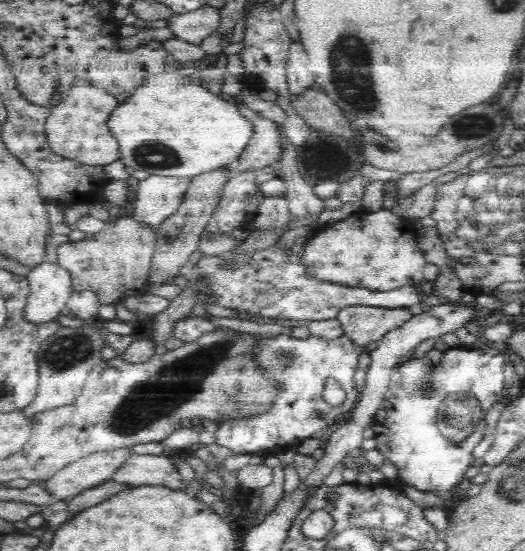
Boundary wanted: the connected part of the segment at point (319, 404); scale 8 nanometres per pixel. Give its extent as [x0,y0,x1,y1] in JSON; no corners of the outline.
[214,333,365,457]

